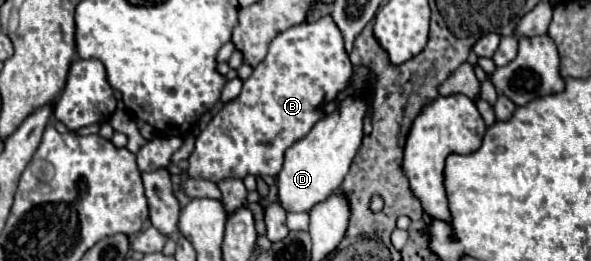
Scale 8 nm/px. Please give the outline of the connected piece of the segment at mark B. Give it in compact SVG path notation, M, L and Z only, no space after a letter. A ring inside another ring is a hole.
M330 16L320 18L314 24L300 24L288 28L278 34L270 42L268 56L254 68L252 76L244 82L238 98L228 102L216 116L214 122L208 124L208 130L202 130L196 140L196 148L190 154L188 176L190 178L206 178L212 182L220 182L224 178L244 178L248 172L254 176L276 176L282 168L286 150L300 138L304 138L310 128L324 116L322 106L336 98L350 80L352 66L348 54L342 44L342 34Z

